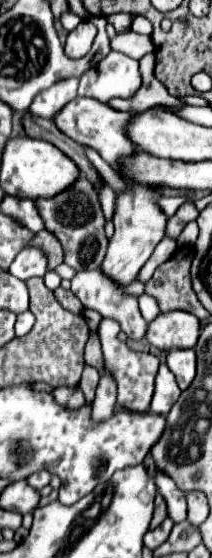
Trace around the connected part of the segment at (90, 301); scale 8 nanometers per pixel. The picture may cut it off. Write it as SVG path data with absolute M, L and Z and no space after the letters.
M81 270L72 278L72 292L78 296L78 300L82 302L82 306L86 310L96 310L102 316L114 318L120 322L122 332L130 338L130 340L142 340L146 334L146 320L142 318L140 310L138 310L138 300L134 296L126 296L122 288L118 288L112 280L108 280L102 270Z

